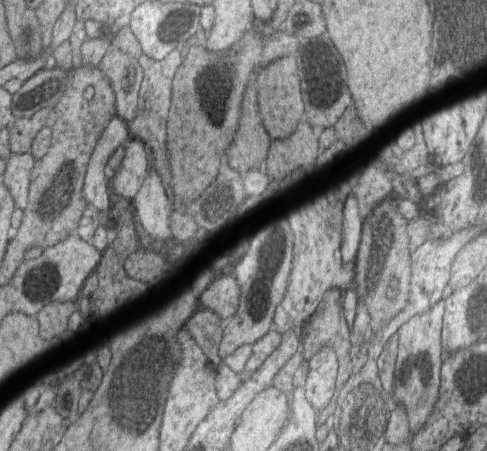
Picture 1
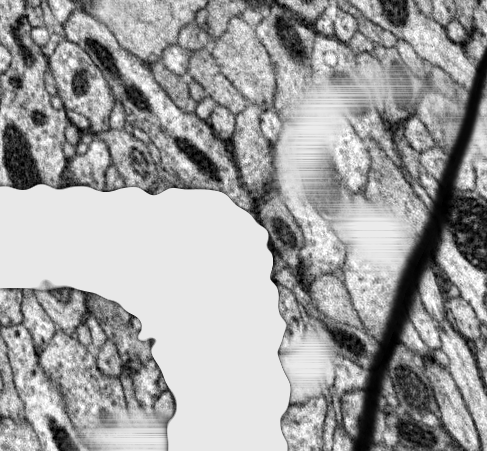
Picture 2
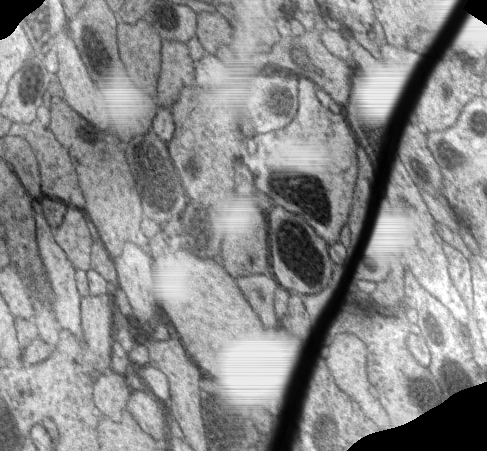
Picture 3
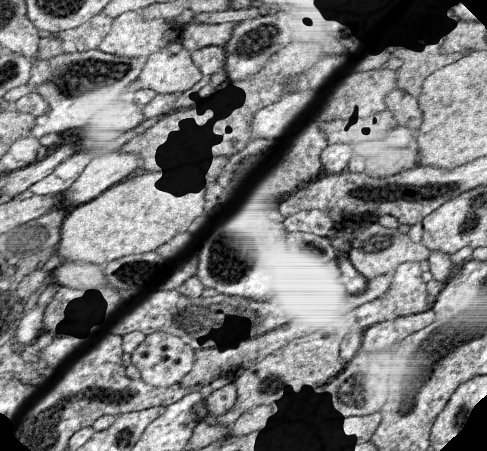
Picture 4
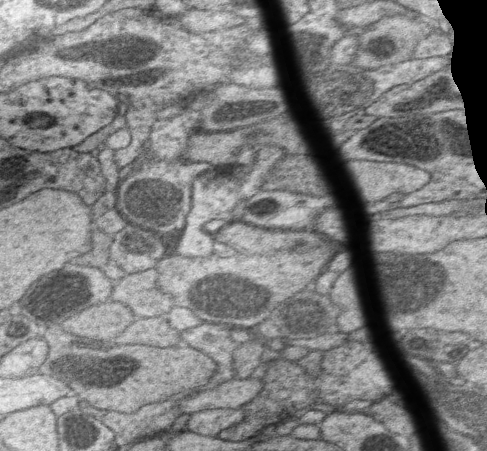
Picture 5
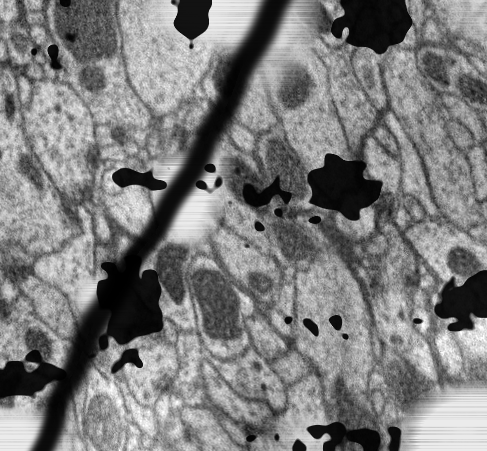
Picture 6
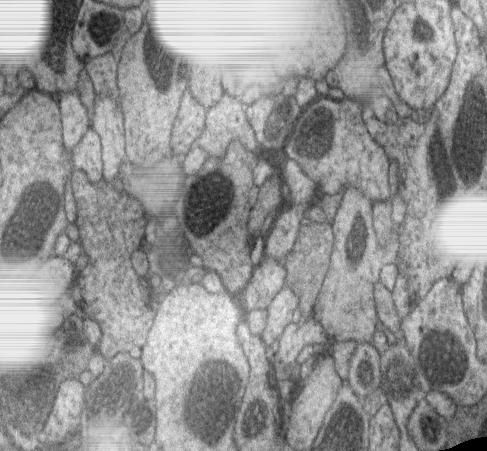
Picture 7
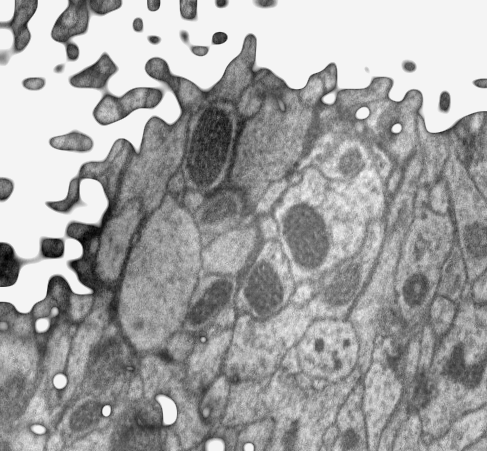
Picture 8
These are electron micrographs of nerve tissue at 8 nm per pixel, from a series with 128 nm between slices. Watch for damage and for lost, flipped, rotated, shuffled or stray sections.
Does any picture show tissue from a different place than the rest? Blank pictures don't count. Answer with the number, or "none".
none

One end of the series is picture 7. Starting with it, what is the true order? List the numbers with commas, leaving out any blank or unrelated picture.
7, 5, 1, 6, 3, 8, 4, 2

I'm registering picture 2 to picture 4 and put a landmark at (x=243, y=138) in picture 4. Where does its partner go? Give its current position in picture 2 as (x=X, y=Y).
(x=359, y=175)

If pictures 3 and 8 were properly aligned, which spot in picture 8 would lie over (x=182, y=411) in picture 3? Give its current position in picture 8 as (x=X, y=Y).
(x=76, y=337)

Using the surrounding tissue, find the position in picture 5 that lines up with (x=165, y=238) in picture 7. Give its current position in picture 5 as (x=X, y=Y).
(x=289, y=331)

